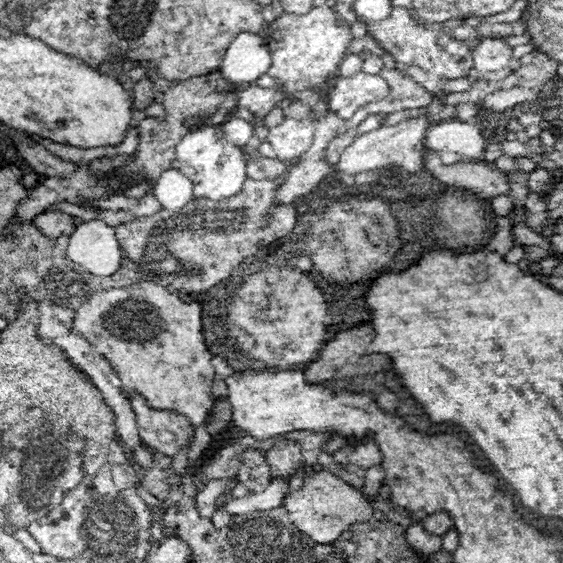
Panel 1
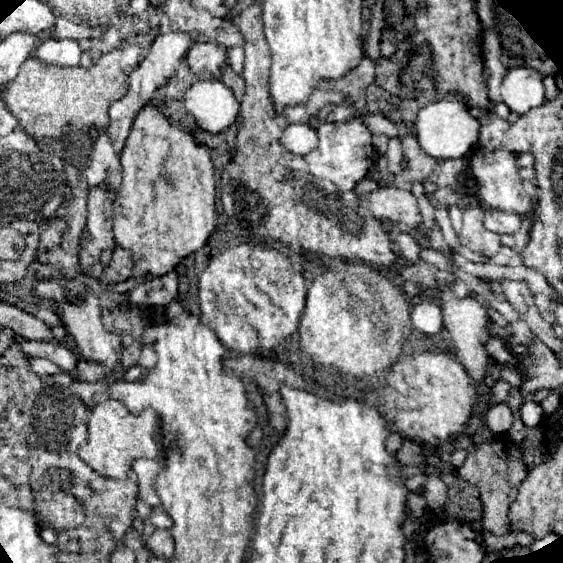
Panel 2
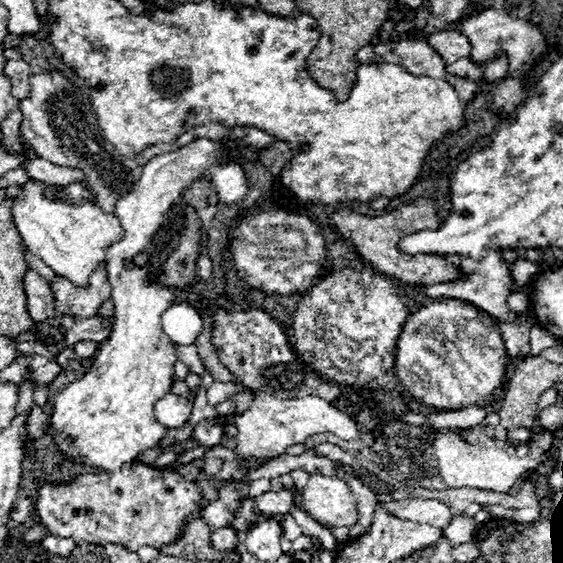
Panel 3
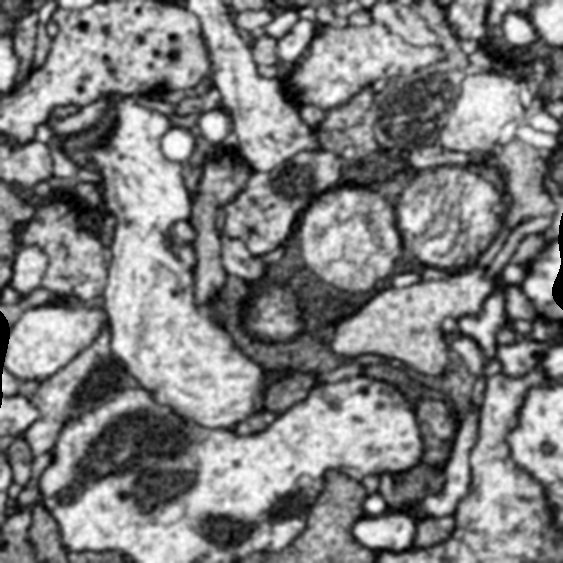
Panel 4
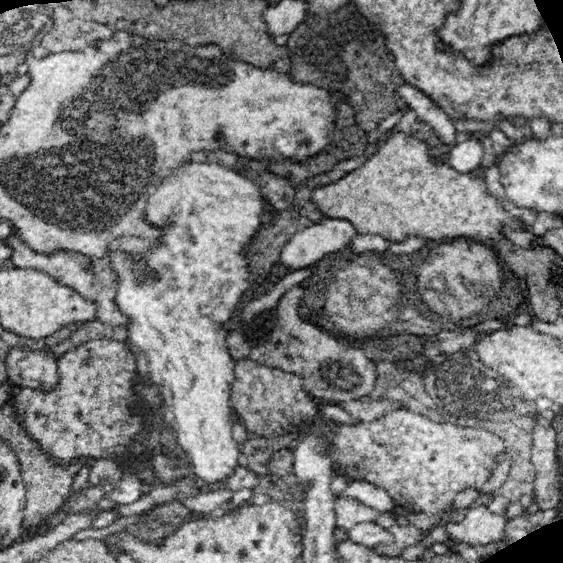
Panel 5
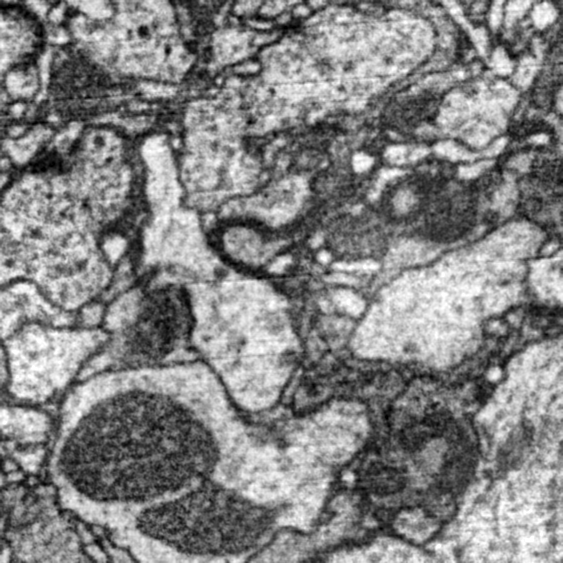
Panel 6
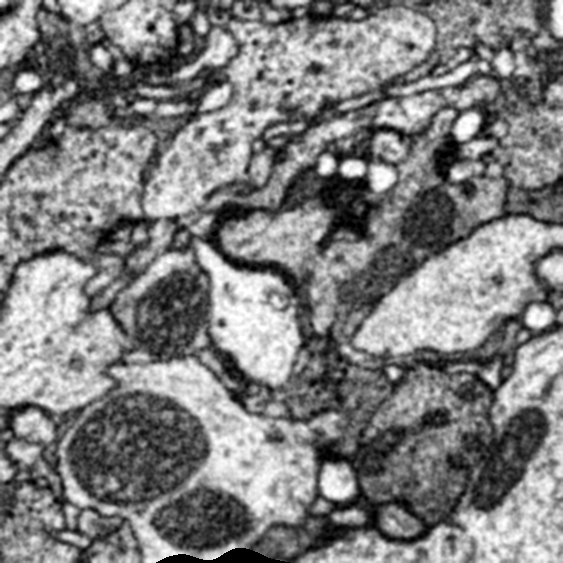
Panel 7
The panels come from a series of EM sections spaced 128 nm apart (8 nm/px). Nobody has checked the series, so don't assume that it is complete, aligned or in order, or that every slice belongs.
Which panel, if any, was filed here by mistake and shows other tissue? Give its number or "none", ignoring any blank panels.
none

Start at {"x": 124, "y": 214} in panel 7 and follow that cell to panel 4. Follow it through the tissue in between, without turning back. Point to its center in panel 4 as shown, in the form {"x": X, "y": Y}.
{"x": 77, "y": 263}

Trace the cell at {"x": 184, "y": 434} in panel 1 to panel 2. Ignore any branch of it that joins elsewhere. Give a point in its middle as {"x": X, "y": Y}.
{"x": 97, "y": 236}

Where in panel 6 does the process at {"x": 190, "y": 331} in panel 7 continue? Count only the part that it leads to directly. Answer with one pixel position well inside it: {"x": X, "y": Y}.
{"x": 154, "y": 332}

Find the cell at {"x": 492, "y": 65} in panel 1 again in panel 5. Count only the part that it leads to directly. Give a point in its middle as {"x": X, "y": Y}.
{"x": 422, "y": 464}

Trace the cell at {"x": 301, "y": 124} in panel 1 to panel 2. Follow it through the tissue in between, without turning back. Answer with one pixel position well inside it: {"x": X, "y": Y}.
{"x": 389, "y": 203}

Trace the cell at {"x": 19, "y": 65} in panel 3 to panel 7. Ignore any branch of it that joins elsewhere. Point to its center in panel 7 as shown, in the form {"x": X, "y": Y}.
{"x": 17, "y": 452}

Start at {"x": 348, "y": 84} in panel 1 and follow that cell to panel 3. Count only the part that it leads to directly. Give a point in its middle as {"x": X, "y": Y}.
{"x": 277, "y": 502}

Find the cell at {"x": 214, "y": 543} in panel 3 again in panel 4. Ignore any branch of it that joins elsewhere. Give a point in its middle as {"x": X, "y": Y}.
{"x": 250, "y": 20}

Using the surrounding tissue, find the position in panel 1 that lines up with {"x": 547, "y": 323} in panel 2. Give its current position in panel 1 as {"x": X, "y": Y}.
{"x": 461, "y": 81}

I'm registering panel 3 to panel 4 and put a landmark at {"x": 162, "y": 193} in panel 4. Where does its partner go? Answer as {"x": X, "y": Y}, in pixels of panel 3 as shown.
{"x": 158, "y": 363}

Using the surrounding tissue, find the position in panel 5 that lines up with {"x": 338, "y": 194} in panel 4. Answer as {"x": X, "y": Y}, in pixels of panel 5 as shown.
{"x": 368, "y": 341}

